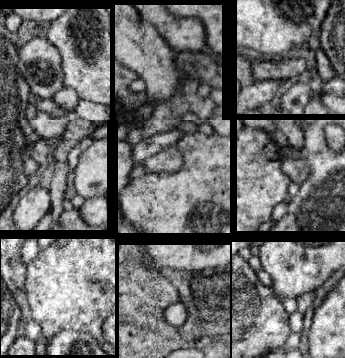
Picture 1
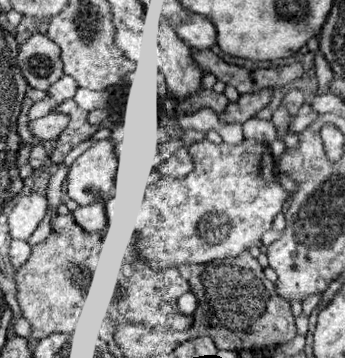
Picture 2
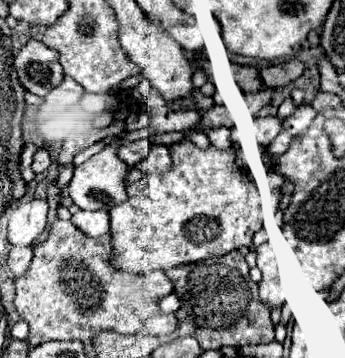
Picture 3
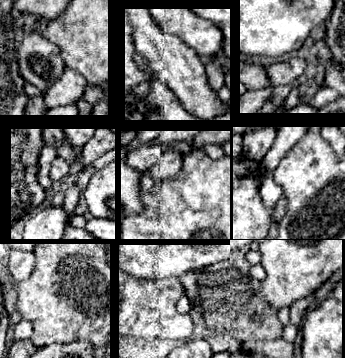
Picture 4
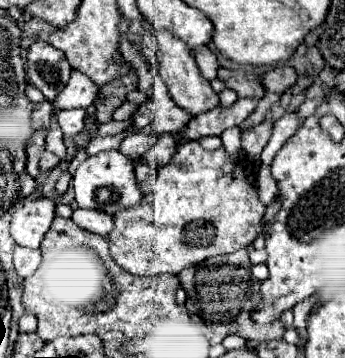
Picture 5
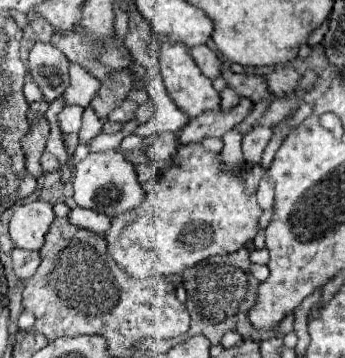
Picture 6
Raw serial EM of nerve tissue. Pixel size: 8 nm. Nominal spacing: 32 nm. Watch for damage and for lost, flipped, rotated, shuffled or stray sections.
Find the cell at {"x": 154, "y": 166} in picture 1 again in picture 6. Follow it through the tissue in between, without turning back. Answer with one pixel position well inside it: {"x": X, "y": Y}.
{"x": 165, "y": 146}

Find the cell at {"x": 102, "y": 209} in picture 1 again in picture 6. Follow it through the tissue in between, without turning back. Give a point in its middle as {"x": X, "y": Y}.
{"x": 100, "y": 224}

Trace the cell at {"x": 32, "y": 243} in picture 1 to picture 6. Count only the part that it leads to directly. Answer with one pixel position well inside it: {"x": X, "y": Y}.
{"x": 26, "y": 263}

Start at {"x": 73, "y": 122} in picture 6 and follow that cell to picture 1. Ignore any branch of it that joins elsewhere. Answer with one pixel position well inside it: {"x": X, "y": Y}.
{"x": 52, "y": 125}

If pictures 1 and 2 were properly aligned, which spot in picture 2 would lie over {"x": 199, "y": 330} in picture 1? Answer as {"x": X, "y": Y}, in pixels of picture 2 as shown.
{"x": 209, "y": 319}

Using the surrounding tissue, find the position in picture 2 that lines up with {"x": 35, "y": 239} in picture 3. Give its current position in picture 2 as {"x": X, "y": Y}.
{"x": 33, "y": 235}

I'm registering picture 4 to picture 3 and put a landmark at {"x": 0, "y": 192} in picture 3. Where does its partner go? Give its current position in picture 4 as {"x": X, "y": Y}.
{"x": 17, "y": 200}

